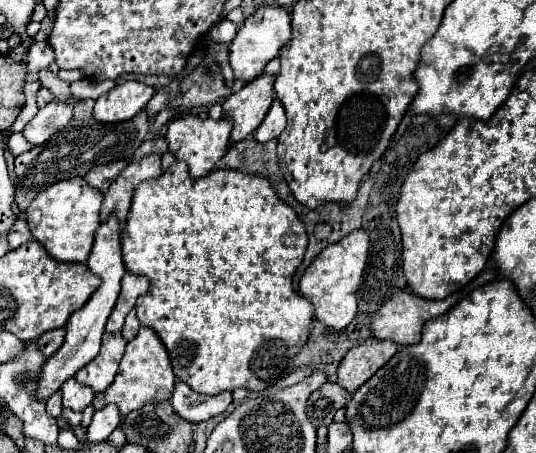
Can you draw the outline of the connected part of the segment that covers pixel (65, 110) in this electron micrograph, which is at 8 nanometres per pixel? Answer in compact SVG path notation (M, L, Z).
M53 98L45 108L41 108L37 112L37 116L25 126L23 130L23 136L33 144L33 146L39 146L39 144L45 144L45 140L49 140L55 132L59 132L73 116L73 106L59 100L59 98Z

